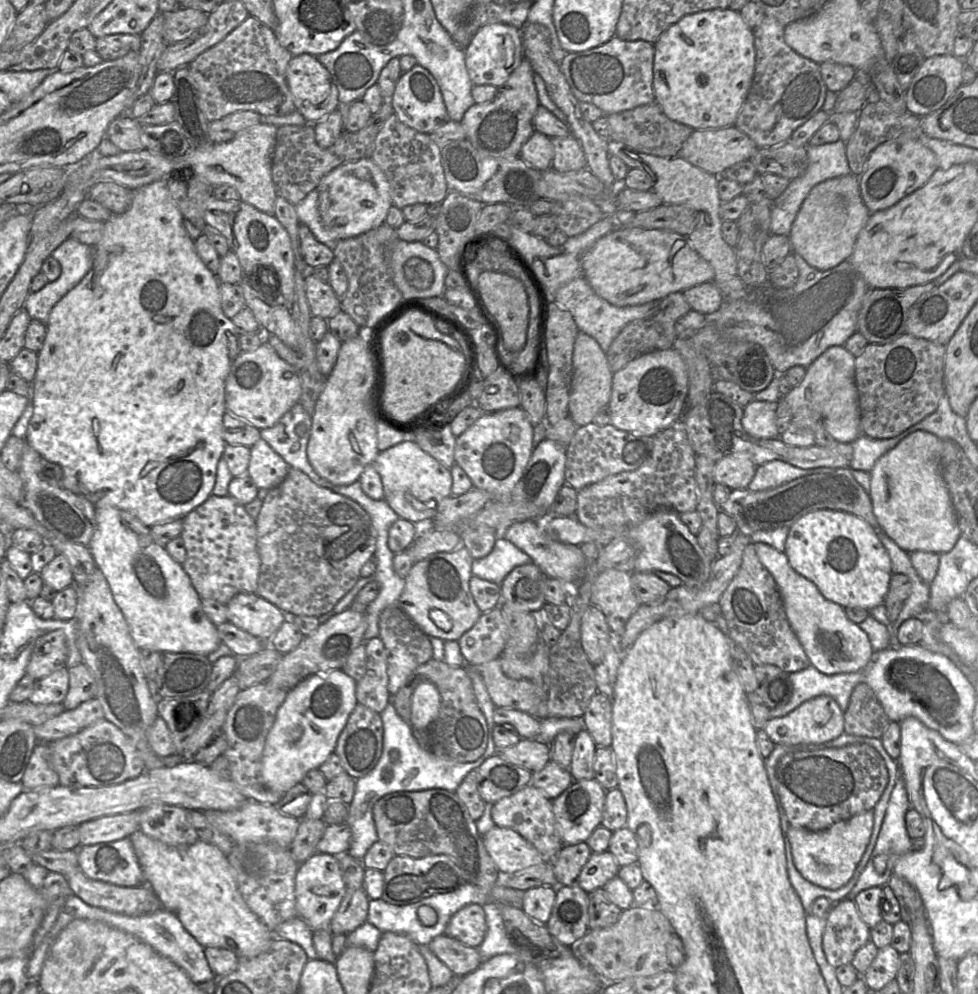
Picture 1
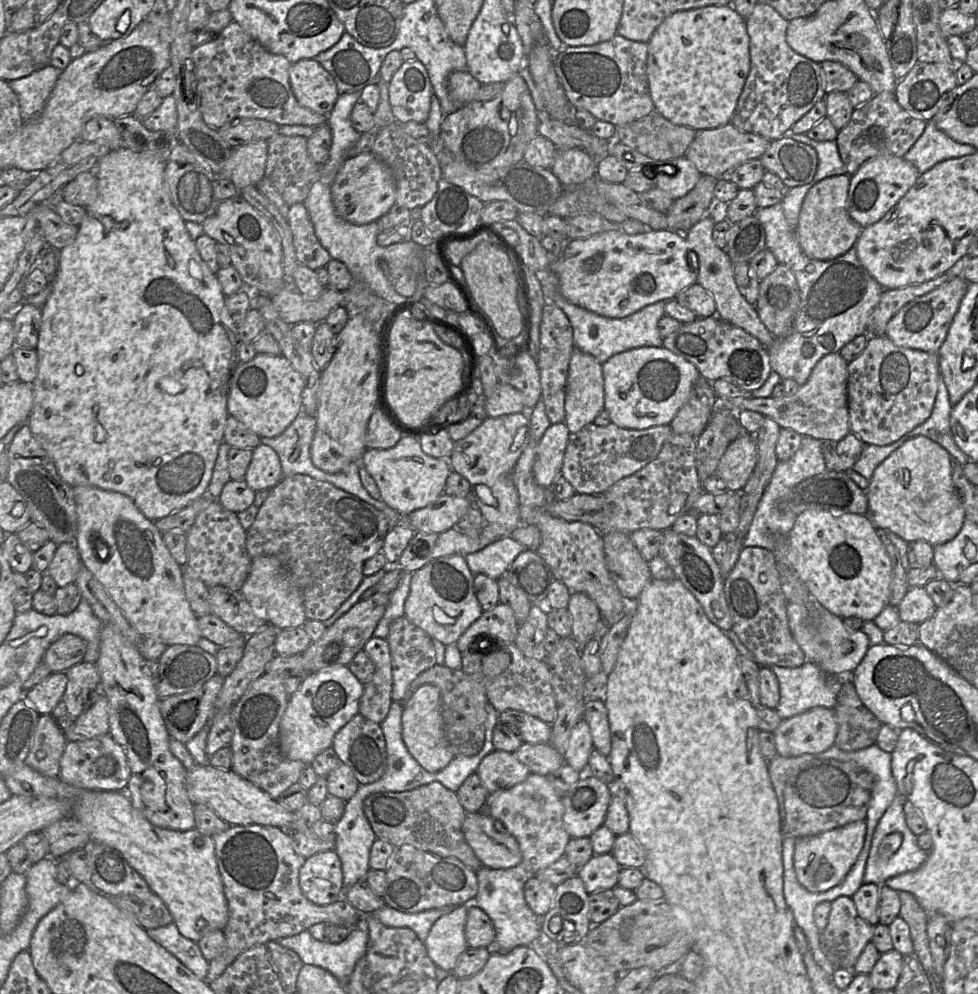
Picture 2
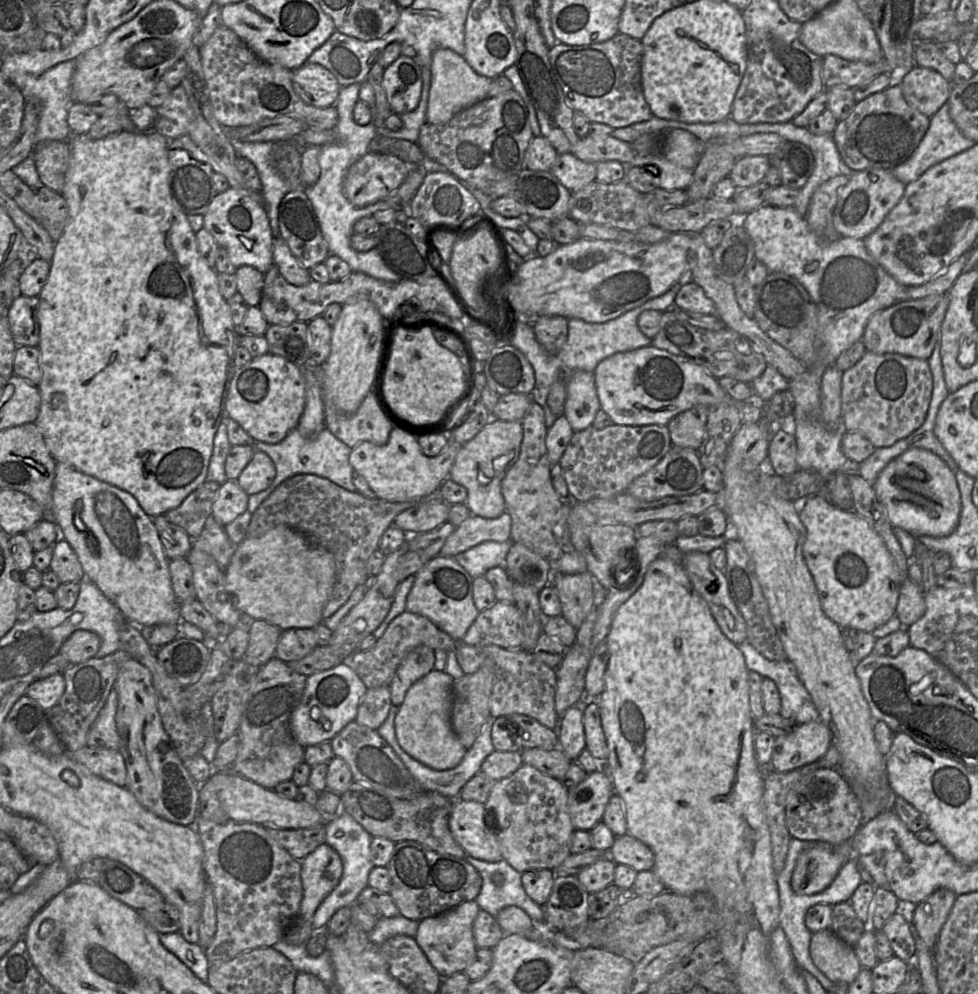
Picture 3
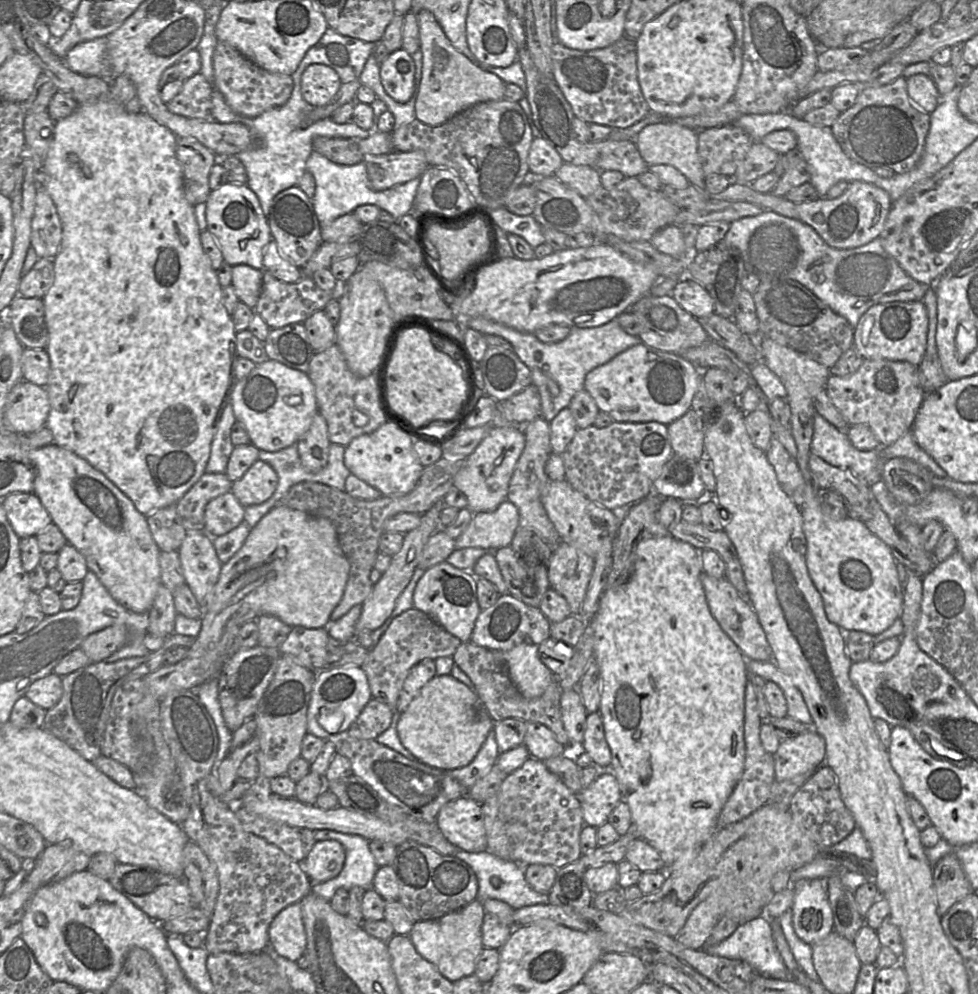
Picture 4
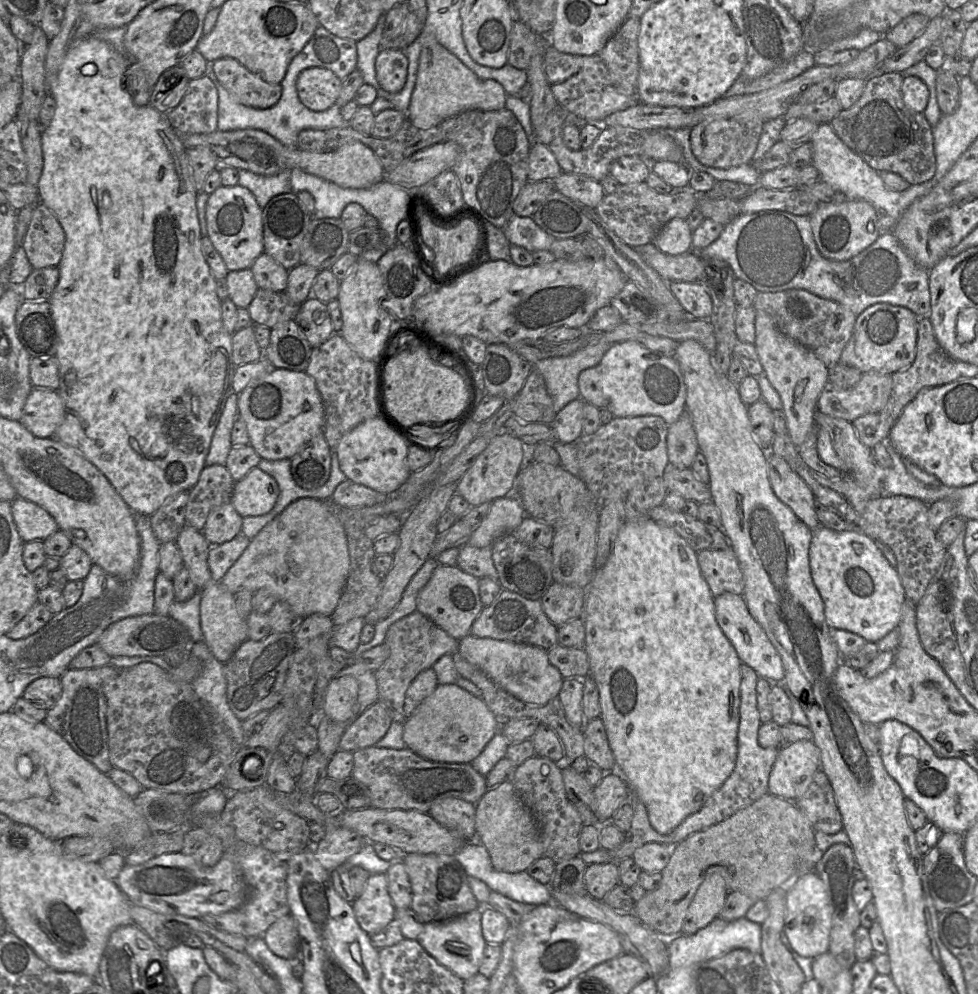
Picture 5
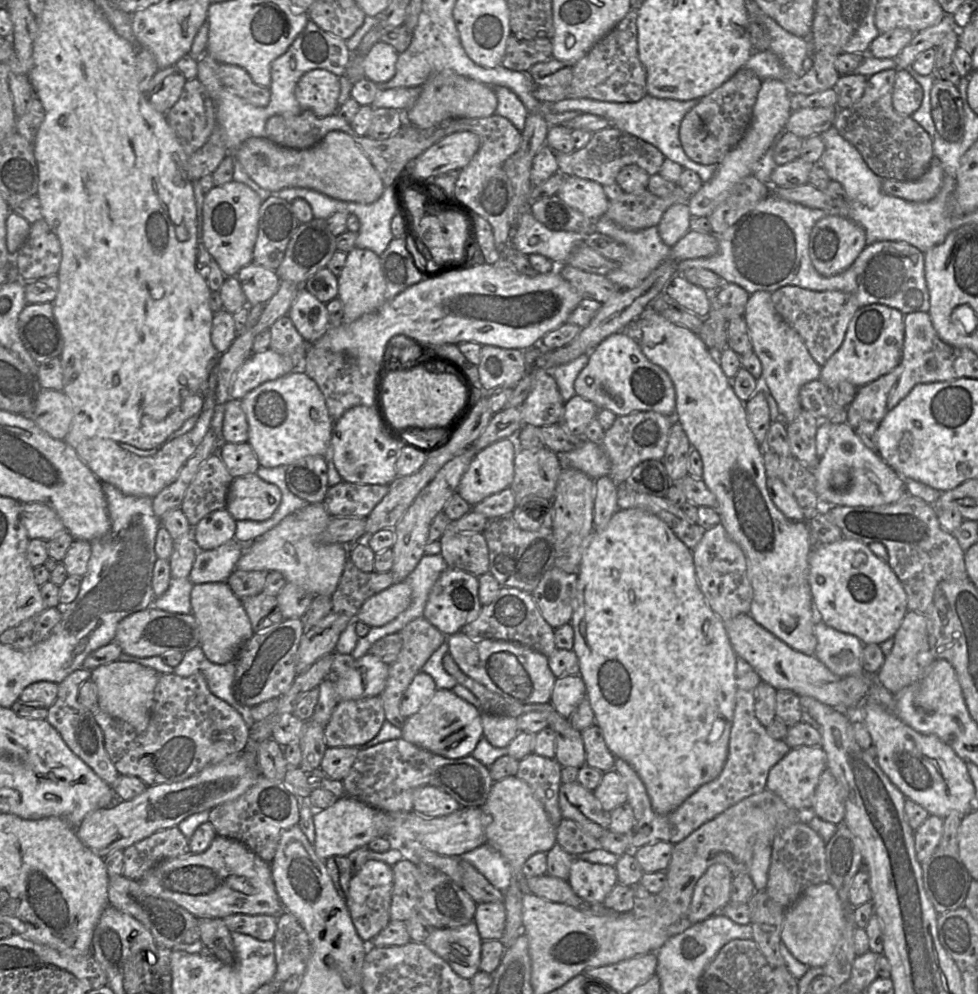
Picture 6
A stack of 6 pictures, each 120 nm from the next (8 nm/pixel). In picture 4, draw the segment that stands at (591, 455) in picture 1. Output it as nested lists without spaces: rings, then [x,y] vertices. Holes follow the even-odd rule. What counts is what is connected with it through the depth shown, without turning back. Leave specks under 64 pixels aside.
[[[613,421],[603,428],[578,429],[561,454],[571,486],[600,506],[619,512],[654,493],[653,482],[672,455],[667,425],[656,421]]]

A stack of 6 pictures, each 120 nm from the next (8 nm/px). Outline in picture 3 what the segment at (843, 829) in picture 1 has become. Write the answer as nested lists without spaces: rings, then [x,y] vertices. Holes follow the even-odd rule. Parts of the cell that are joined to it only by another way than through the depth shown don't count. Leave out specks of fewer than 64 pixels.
[[[851,840],[842,844],[815,842],[797,858],[791,887],[799,895],[814,894],[827,888],[842,866],[852,859]]]

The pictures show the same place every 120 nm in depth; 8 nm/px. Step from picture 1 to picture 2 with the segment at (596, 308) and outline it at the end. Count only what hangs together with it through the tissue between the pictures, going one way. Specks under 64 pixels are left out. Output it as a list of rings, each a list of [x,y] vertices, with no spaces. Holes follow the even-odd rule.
[[[549,269],[536,272],[547,302],[556,305],[568,317],[573,328],[574,348],[594,356],[603,364],[615,354],[639,347],[662,347],[663,338],[658,331],[658,321],[665,315],[666,301],[650,304],[624,318],[607,318],[581,308],[566,300],[560,293],[559,279]]]

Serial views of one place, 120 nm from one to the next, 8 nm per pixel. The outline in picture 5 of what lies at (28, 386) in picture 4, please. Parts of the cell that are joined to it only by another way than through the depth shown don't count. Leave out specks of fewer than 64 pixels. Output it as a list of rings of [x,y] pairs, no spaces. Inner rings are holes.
[[[33,388],[19,422],[38,438],[55,438],[64,417],[64,404],[58,391]]]

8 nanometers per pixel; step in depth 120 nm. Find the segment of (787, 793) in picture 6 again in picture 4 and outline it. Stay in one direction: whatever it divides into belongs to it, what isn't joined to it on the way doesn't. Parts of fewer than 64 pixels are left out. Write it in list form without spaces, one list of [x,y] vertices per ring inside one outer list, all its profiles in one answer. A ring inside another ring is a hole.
[[[813,728],[787,740],[781,740],[773,754],[775,780],[784,781],[796,775],[811,777],[824,763],[826,743]]]

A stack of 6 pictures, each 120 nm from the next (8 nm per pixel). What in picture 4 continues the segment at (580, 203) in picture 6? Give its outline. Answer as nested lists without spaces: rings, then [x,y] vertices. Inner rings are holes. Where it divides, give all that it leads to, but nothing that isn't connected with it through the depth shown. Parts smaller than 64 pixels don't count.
[[[563,162],[554,176],[585,199],[602,186],[600,171],[596,167]]]

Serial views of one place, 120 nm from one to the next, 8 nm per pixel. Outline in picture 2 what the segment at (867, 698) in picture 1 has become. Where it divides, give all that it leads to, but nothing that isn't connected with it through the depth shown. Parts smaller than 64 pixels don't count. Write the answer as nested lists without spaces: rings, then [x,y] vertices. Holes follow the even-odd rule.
[[[853,672],[852,677],[839,678],[841,679],[841,689],[837,696],[836,705],[834,707],[838,730],[834,745],[843,751],[858,751],[870,747],[875,744],[878,733],[883,723],[864,705],[859,695],[857,694],[857,691],[853,684]]]

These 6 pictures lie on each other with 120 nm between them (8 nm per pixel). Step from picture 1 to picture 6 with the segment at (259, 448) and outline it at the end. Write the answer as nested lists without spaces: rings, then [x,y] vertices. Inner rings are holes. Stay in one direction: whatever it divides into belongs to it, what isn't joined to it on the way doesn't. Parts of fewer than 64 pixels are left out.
[[[257,473],[237,477],[230,485],[226,509],[236,521],[266,521],[278,509],[280,489],[261,479]]]

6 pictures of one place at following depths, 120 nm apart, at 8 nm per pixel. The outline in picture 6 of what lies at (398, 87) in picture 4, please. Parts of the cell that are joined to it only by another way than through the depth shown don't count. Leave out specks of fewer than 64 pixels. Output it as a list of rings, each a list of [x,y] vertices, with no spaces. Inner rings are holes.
[[[385,42],[375,43],[363,60],[364,77],[374,83],[389,81],[395,74],[398,54]]]

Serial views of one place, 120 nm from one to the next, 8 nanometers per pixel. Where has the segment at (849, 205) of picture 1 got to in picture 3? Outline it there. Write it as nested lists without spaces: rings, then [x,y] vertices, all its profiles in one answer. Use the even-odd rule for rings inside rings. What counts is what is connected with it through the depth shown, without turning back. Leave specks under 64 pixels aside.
[[[838,175],[820,185],[808,206],[806,222],[820,242],[828,244],[841,238],[833,224],[833,212],[839,192],[849,182],[849,176]]]

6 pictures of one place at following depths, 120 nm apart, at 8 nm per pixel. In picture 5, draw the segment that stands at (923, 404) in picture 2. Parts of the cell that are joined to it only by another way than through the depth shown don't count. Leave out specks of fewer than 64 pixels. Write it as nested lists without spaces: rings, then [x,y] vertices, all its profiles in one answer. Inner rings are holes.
[[[878,372],[862,374],[857,385],[849,390],[840,390],[828,381],[819,395],[816,409],[853,423],[862,416],[884,409],[890,399],[892,386],[892,374]]]

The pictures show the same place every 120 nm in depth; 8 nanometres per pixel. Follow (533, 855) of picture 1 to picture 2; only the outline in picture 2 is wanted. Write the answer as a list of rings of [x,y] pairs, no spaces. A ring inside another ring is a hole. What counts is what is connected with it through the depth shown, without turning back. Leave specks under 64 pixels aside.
[[[467,813],[462,830],[483,866],[519,869],[522,862],[519,843],[508,832],[496,830],[493,819],[487,813]]]

